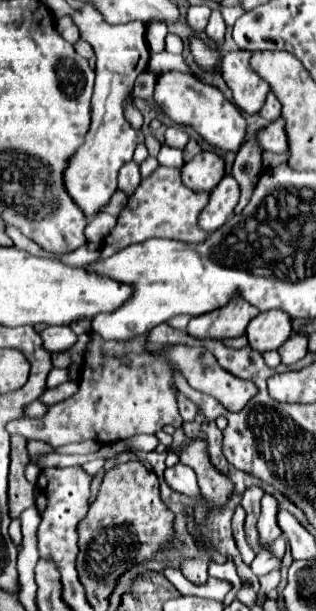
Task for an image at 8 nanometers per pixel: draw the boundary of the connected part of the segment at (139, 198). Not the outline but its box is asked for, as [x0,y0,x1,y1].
[102,166,208,258]

